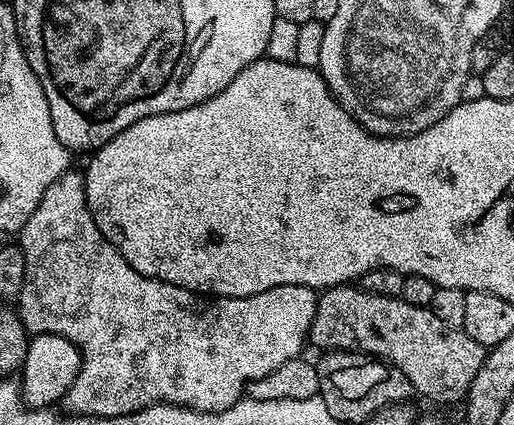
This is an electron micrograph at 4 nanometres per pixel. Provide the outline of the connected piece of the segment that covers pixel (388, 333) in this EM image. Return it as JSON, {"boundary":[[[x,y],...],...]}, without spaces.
{"boundary":[[[356,284],[330,286],[319,295],[308,342],[316,345],[320,352],[355,350],[358,354],[371,354],[373,358],[381,358],[388,365],[398,368],[406,380],[410,380],[417,395],[421,394],[432,402],[459,403],[467,395],[474,376],[478,376],[478,368],[482,368],[486,353],[486,347],[478,344],[478,340],[470,340],[463,328],[450,328],[450,324],[442,324],[442,320],[434,316],[431,308],[406,304],[406,300],[399,297],[374,296],[374,292],[361,290]]]}

